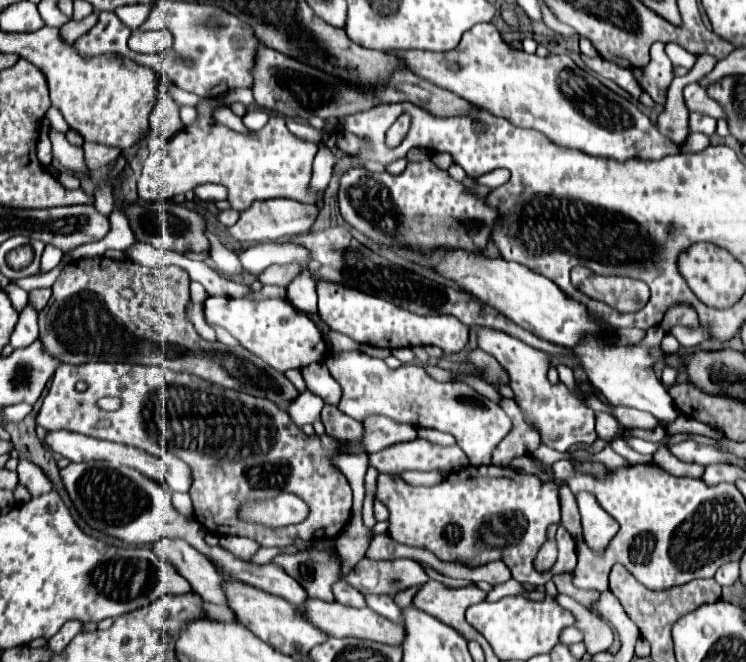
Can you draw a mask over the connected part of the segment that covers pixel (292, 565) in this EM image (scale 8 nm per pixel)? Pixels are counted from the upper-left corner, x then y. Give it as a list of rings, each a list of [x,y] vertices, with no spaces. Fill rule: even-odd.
[[[336,539],[312,541],[306,549],[292,555],[278,555],[274,559],[290,577],[294,577],[308,597],[320,601],[334,601],[332,583],[340,579],[340,557]]]

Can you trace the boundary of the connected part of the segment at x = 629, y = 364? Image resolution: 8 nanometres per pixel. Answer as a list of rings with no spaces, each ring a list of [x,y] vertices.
[[[656,325],[656,327],[648,329],[646,337],[634,347],[614,347],[602,339],[588,337],[580,345],[576,345],[576,349],[572,349],[572,351],[580,357],[590,383],[596,389],[600,389],[600,393],[606,397],[606,401],[610,405],[642,409],[642,411],[652,413],[664,425],[672,425],[678,417],[678,409],[674,407],[672,397],[668,395],[666,387],[656,379],[656,375],[652,371],[652,365],[658,359],[662,359],[662,351],[660,351],[662,337],[664,337],[664,329],[660,325]]]

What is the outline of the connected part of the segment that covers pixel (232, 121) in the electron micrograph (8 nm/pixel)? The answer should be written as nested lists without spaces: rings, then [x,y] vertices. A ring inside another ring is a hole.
[[[224,105],[216,107],[216,109],[214,109],[214,119],[216,119],[218,123],[222,123],[222,125],[226,125],[226,127],[234,129],[234,131],[242,131],[242,133],[250,133],[250,129],[246,129],[246,127],[244,127],[242,119],[240,119],[238,115],[234,115],[230,107],[224,107]]]

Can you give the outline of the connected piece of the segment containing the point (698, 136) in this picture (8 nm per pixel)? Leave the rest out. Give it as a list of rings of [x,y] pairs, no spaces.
[[[693,133],[689,135],[686,143],[681,146],[683,153],[696,153],[704,150],[710,144],[709,137],[702,133]]]

